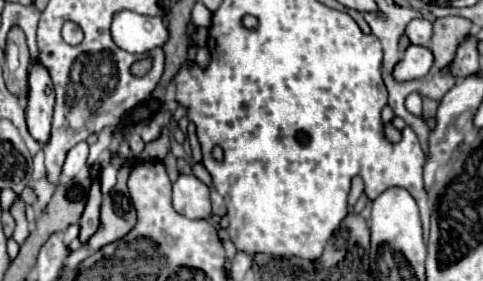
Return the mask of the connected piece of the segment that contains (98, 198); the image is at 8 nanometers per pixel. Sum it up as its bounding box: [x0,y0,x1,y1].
[80,163,102,243]

